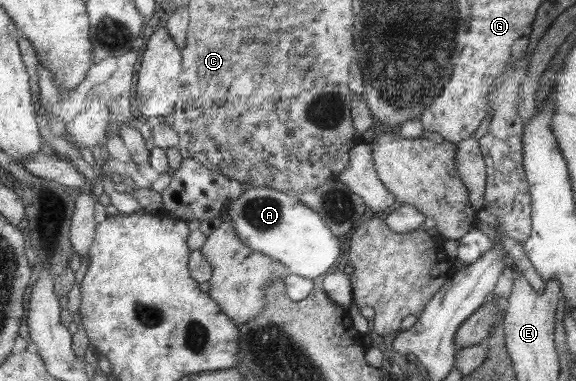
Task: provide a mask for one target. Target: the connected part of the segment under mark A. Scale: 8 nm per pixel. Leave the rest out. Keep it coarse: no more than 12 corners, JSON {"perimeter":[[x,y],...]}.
{"perimeter":[[248,187],[229,202],[239,240],[309,280],[339,240],[296,196]]}

